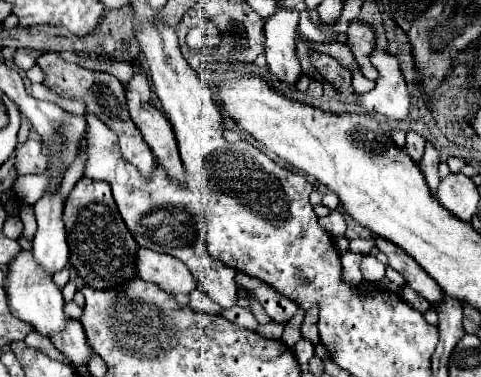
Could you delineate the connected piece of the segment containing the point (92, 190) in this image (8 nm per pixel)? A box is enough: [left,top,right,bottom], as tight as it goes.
[64,178,138,290]

